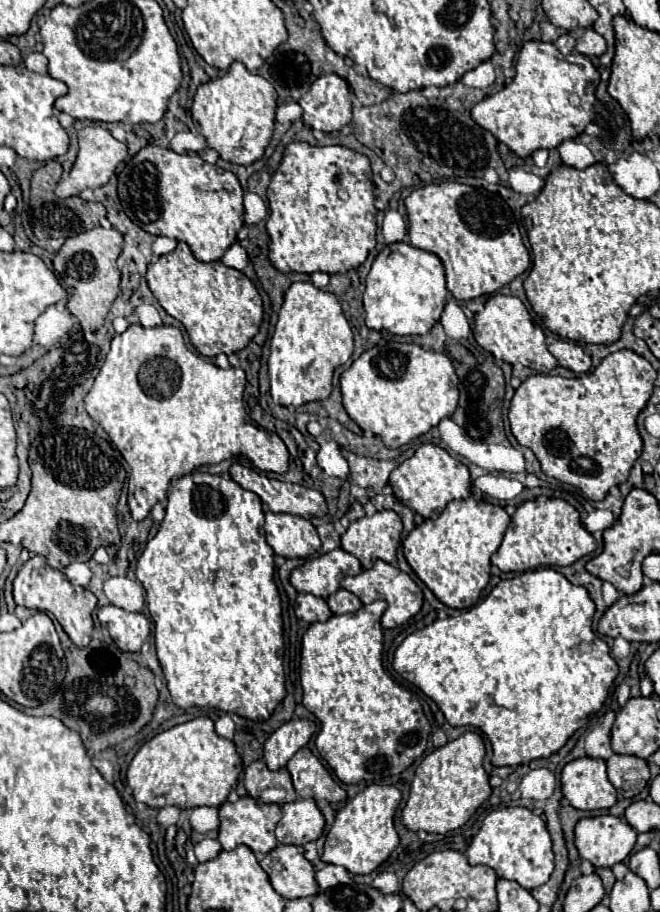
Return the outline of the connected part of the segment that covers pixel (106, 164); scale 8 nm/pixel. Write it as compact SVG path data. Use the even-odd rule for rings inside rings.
M87 126L79 132L79 154L77 154L77 160L71 168L71 174L69 174L69 180L61 180L55 188L55 194L59 198L69 198L69 196L75 196L79 192L83 192L85 188L99 188L103 184L109 182L111 174L115 172L115 168L127 158L127 146L119 140L115 140L111 136L109 130L101 128L101 126Z

